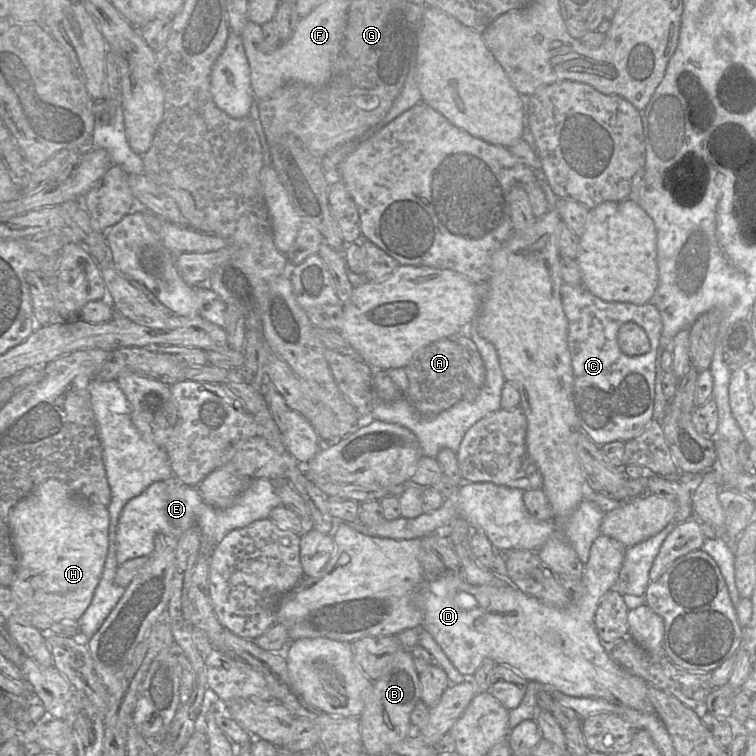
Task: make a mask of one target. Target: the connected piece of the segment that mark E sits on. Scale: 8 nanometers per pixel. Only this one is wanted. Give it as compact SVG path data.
M176 477L153 482L138 496L130 499L121 512L116 533L118 565L153 553L157 535L178 539L180 534L193 525L200 529L203 552L211 551L229 532L246 527L254 521L269 518L270 512L282 504L276 484L277 481L264 477L251 478L229 507L219 509L203 501L198 487L187 485Z

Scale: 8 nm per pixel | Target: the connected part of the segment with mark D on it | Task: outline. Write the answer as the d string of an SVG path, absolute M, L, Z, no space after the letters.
M600 534L592 543L589 559L584 564L582 573L584 595L579 600L572 600L564 608L544 604L513 584L472 585L463 578L461 571L445 572L436 580L424 581L415 589L413 603L423 614L422 629L434 638L453 666L466 678L475 673L484 659L490 658L497 664L511 667L528 682L549 684L563 694L601 698L643 713L654 713L648 698L648 685L610 657L605 644L597 634L594 623L600 599L612 589L618 579L626 548L619 541Z

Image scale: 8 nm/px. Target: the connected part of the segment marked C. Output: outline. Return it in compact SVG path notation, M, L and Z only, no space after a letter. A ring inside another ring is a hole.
M563 283L561 300L568 321L568 347L573 369L573 403L582 429L598 446L613 441L628 441L640 435L653 419L655 398L656 358L662 333L662 319L651 303L636 305L626 302L608 302L589 292L583 285ZM633 322L640 326L650 341L650 351L638 356L624 354L618 345L622 325Z

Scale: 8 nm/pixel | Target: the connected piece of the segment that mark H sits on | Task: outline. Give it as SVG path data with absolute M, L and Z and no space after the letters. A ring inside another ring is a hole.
M50 478L18 501L9 514L9 526L16 550L17 571L11 589L22 605L45 614L53 622L78 621L88 609L100 582L109 547L108 506L93 503L72 491L65 483Z

